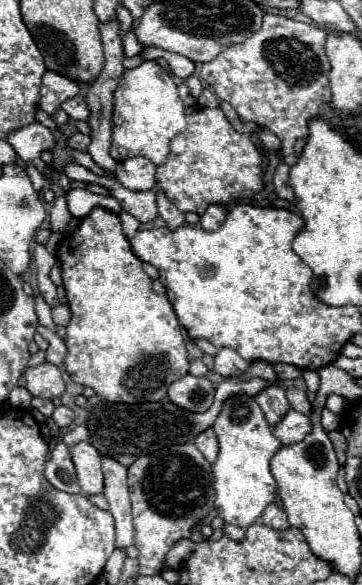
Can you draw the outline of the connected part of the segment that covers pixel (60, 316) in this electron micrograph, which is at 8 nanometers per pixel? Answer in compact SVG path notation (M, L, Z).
M58 304L52 308L52 318L56 324L60 326L66 326L70 322L70 308L66 304Z

